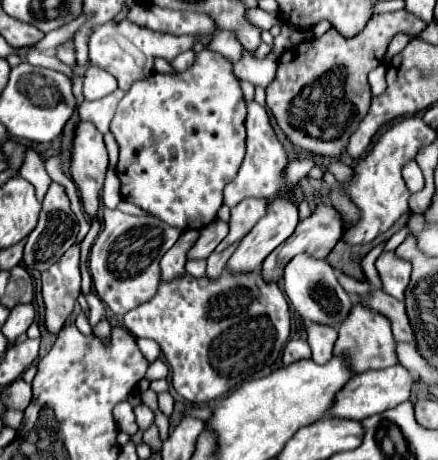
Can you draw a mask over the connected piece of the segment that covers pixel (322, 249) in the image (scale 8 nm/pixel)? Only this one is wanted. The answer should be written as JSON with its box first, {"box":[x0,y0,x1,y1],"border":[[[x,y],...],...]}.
{"box":[261,207,341,283],"border":[[[317,207],[307,219],[303,219],[295,233],[283,241],[265,261],[263,261],[263,267],[261,267],[261,277],[267,281],[267,283],[277,283],[281,277],[283,277],[283,269],[285,265],[299,253],[309,253],[311,257],[315,259],[325,259],[333,247],[337,245],[337,241],[341,239],[341,217],[337,217],[337,211],[335,209],[329,209],[329,207]]]}

